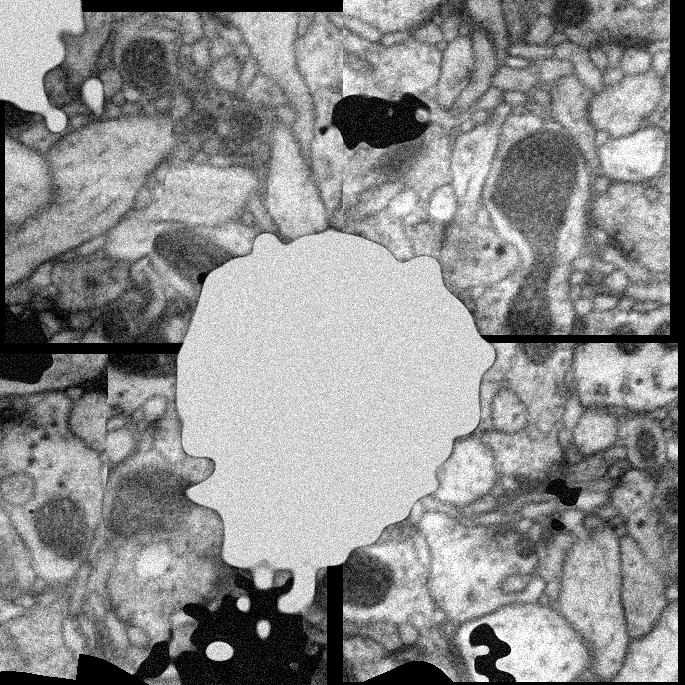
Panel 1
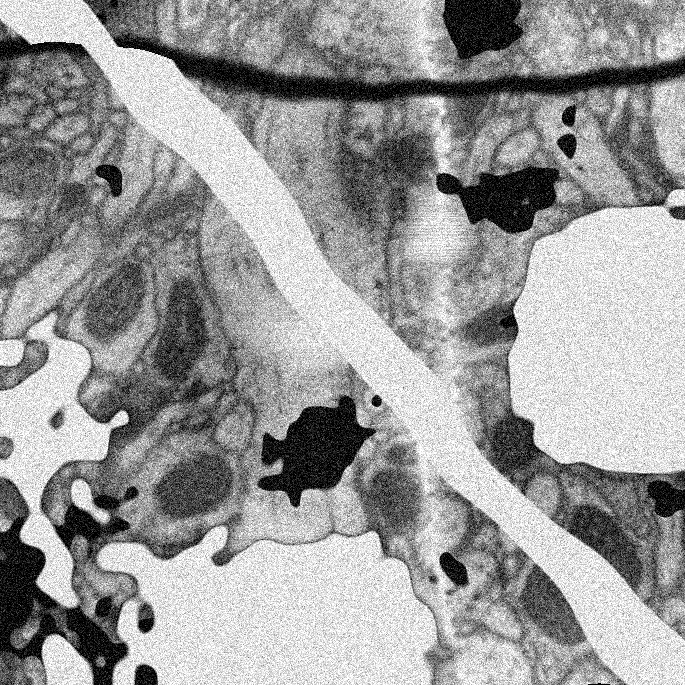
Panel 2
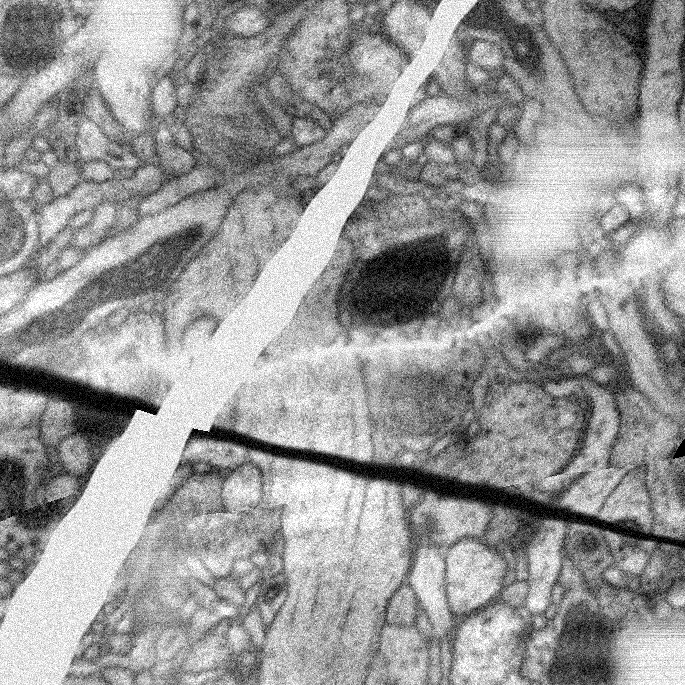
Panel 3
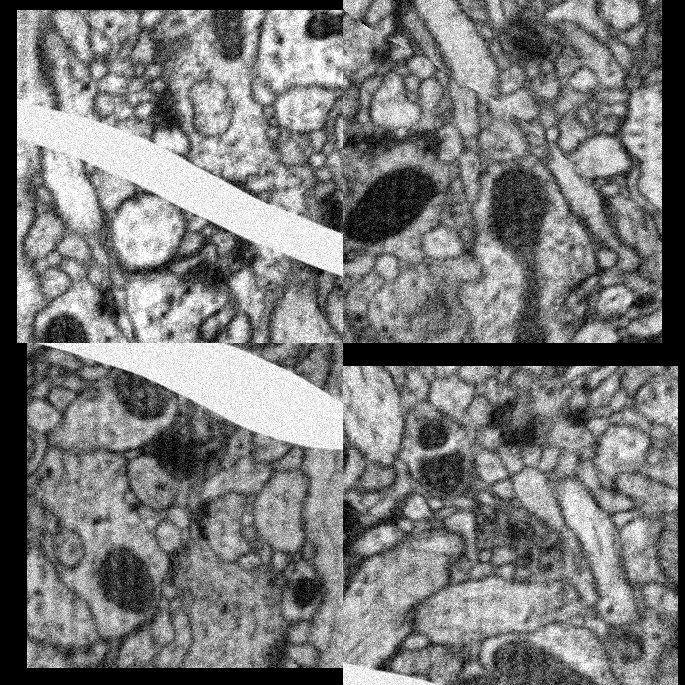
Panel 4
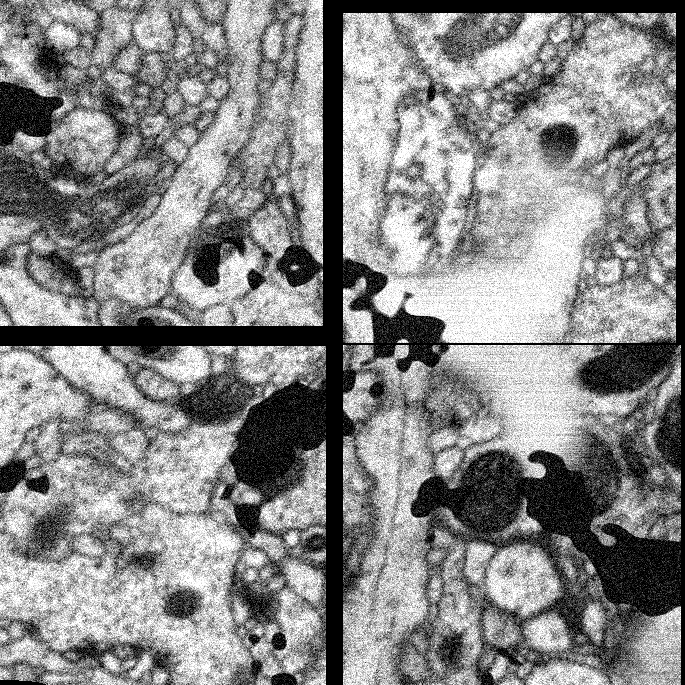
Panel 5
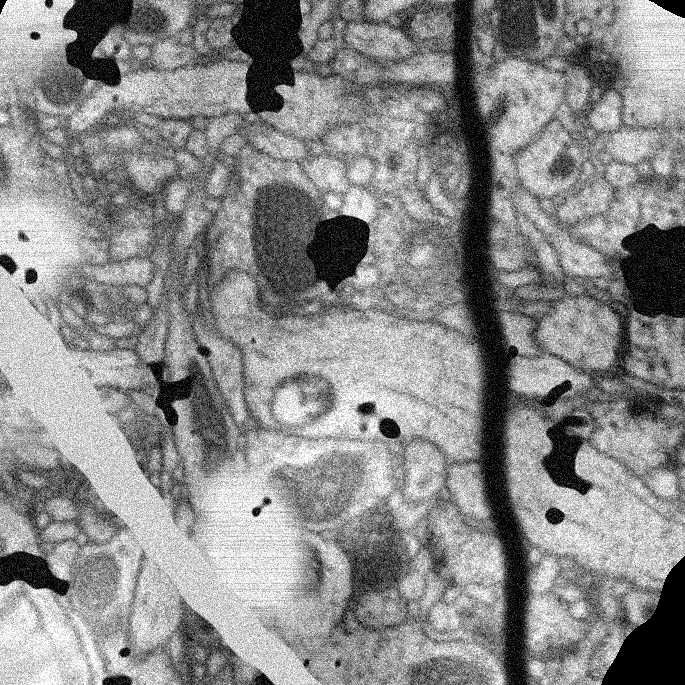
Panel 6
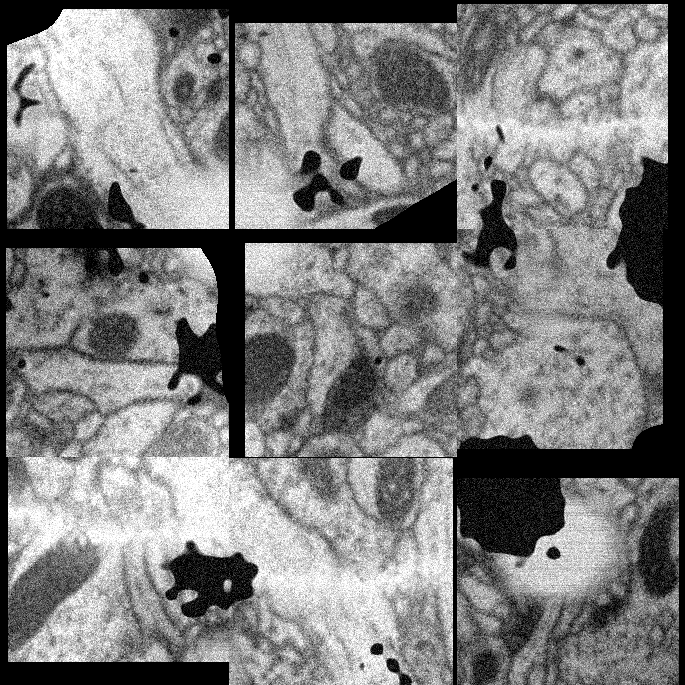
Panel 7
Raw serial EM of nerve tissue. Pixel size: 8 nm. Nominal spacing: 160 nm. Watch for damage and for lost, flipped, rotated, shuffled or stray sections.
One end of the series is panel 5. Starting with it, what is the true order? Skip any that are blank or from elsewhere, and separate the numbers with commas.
5, 7, 2, 3, 6, 4, 1

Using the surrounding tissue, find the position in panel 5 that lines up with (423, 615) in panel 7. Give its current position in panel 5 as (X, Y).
(269, 143)

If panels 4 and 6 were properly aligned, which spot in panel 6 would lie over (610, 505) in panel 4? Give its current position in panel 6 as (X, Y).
(167, 346)

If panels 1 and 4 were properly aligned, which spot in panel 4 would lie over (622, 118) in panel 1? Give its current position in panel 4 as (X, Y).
(566, 127)

